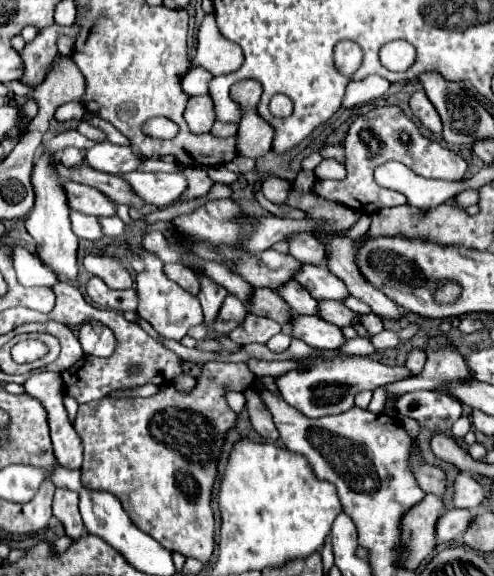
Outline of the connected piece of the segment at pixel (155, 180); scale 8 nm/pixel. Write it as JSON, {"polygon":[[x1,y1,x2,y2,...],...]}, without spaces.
{"polygon":[[129,172,123,176,133,194,137,194,145,204,155,206,169,206,187,188,187,180,181,172]]}

